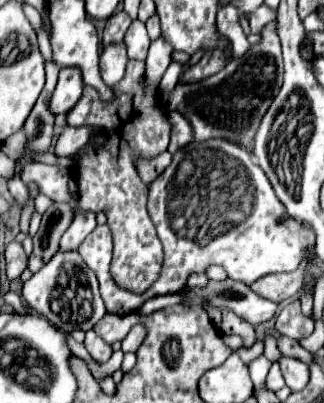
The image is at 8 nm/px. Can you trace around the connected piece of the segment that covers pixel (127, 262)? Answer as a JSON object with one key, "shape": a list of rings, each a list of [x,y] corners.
{"shape":[[[128,63],[124,79],[112,87],[116,91],[116,99],[112,103],[100,103],[100,97],[92,87],[84,87],[84,93],[76,107],[70,109],[68,113],[68,125],[80,127],[80,125],[92,125],[100,127],[100,131],[106,135],[106,141],[102,145],[92,145],[88,143],[82,149],[82,155],[78,163],[72,169],[72,175],[78,181],[78,207],[74,207],[74,215],[78,211],[104,211],[110,215],[110,230],[113,237],[112,275],[116,281],[122,283],[122,287],[128,287],[134,293],[146,291],[152,281],[156,281],[156,275],[160,273],[162,267],[162,247],[160,241],[156,239],[156,229],[148,217],[146,211],[146,197],[148,197],[148,185],[140,181],[134,161],[138,157],[154,157],[168,147],[170,139],[170,125],[166,119],[164,107],[158,103],[158,91],[152,87],[146,87],[144,81],[144,63]]]}

